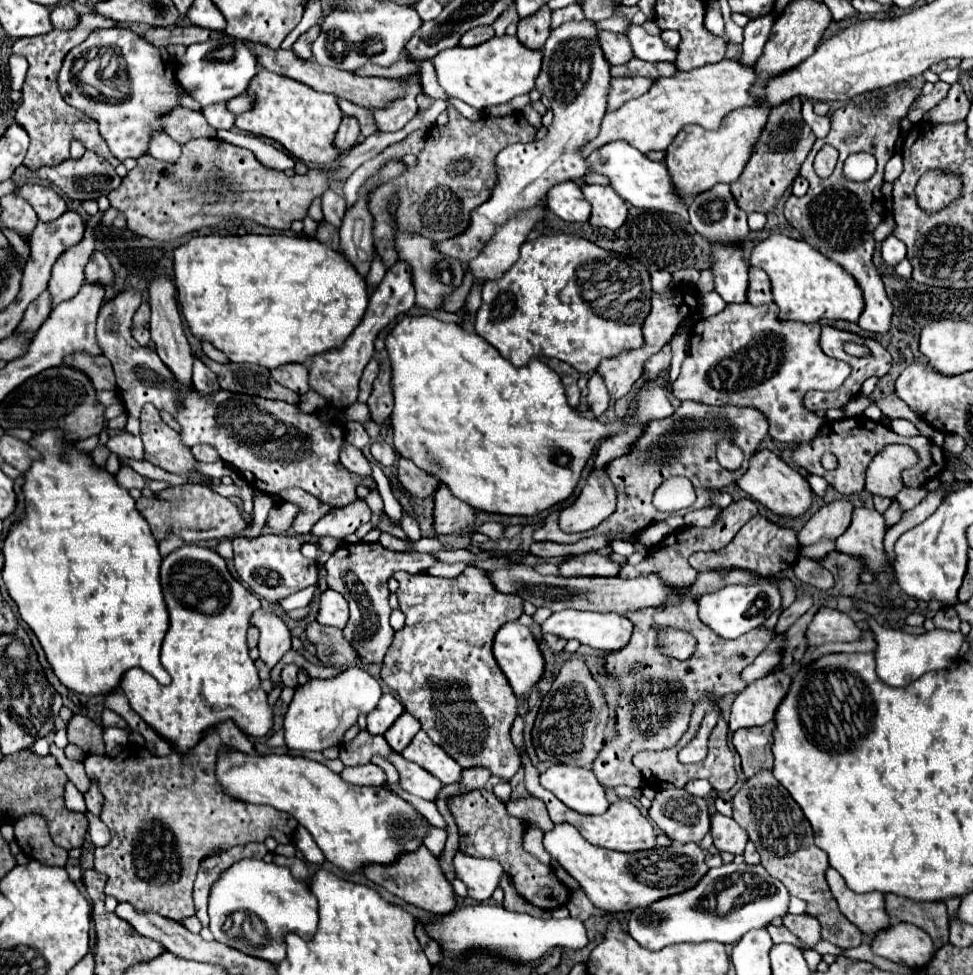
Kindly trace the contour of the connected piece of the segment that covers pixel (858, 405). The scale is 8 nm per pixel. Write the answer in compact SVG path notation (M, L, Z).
M855 396L843 410L845 410L845 416L857 416L857 414L863 414L863 410L871 404L869 398L865 396Z

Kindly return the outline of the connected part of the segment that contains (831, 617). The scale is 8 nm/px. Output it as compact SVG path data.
M819 608L807 626L807 642L817 648L825 642L853 642L861 636L861 628L847 614L839 614L835 608Z

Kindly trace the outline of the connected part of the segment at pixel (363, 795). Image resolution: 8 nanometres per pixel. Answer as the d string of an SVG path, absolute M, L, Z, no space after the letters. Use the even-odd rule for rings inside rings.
M223 746L217 752L215 778L231 798L289 812L311 832L325 858L345 872L355 872L369 862L391 864L399 854L417 850L425 836L417 810L401 796L383 788L347 784L325 764L305 756L241 754Z

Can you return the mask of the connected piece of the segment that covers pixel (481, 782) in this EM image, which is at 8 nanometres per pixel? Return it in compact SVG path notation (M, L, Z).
M469 768L469 770L463 770L461 772L461 780L455 782L455 784L447 784L441 788L439 796L437 798L447 798L447 796L453 796L457 792L463 792L463 790L479 790L487 784L489 780L489 772L485 768Z

